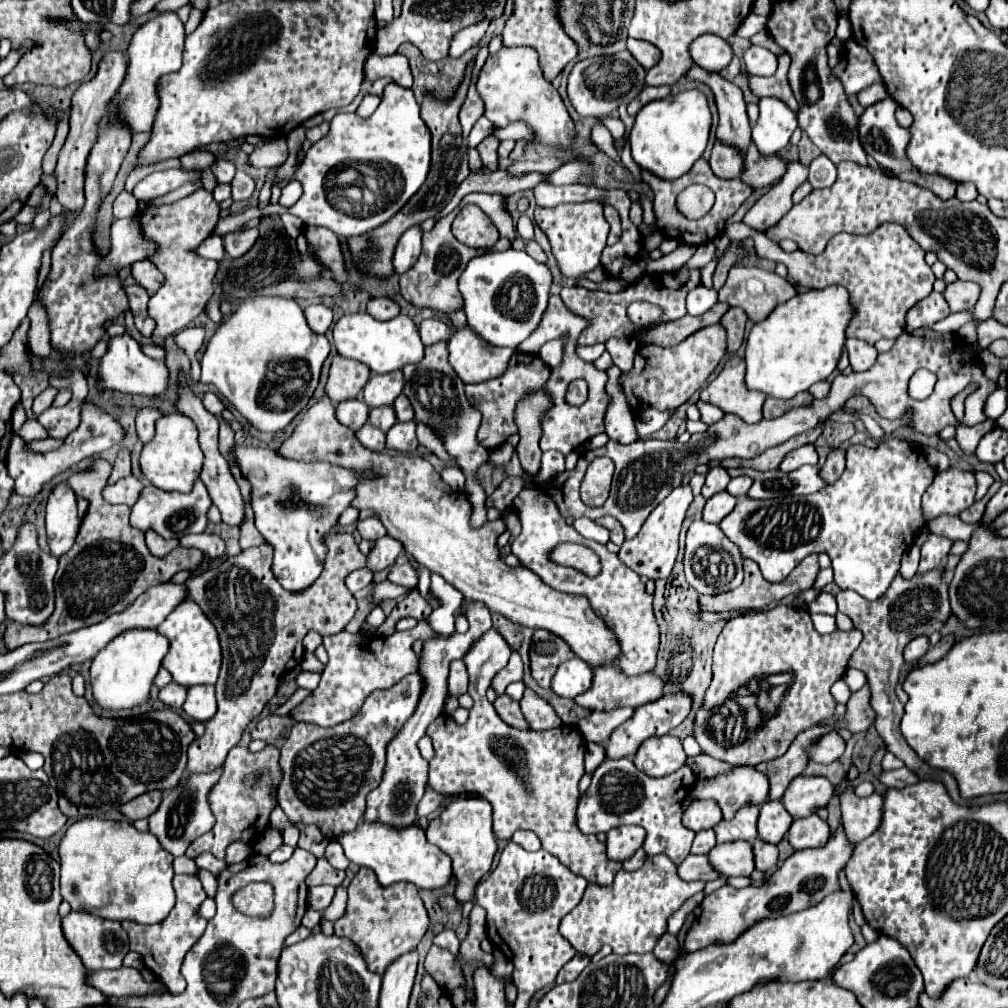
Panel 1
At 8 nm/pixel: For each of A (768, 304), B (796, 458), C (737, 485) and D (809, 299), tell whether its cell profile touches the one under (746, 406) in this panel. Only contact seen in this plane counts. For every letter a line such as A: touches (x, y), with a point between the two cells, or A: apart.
A: apart
B: apart
C: apart
D: touches (745, 383)

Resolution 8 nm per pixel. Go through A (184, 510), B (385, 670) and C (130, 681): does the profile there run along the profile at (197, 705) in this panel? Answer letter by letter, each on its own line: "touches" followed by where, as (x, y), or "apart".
A: apart
B: apart
C: apart

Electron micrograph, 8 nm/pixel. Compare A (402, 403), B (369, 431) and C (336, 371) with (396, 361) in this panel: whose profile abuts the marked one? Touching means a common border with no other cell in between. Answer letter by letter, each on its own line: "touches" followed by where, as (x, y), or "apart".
A: apart
B: apart
C: touches (357, 360)

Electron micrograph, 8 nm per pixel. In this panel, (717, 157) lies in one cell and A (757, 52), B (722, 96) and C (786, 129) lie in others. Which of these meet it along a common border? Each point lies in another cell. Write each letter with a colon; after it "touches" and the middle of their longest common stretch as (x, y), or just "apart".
A: apart
B: touches (731, 144)
C: apart

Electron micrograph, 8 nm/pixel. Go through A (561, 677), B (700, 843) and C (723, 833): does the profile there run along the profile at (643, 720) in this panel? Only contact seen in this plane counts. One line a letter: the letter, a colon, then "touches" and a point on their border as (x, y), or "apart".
A: apart
B: apart
C: apart

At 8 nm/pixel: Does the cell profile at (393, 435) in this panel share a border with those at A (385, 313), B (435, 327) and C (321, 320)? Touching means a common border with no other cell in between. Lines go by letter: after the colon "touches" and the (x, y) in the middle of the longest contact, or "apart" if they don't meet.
A: apart
B: apart
C: apart

